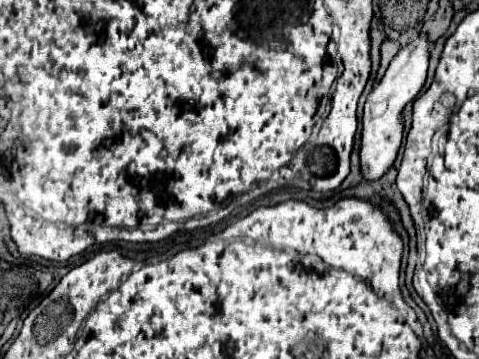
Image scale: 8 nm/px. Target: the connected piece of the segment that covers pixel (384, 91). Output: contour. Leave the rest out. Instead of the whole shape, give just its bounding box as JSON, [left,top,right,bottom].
[361,32,431,180]

